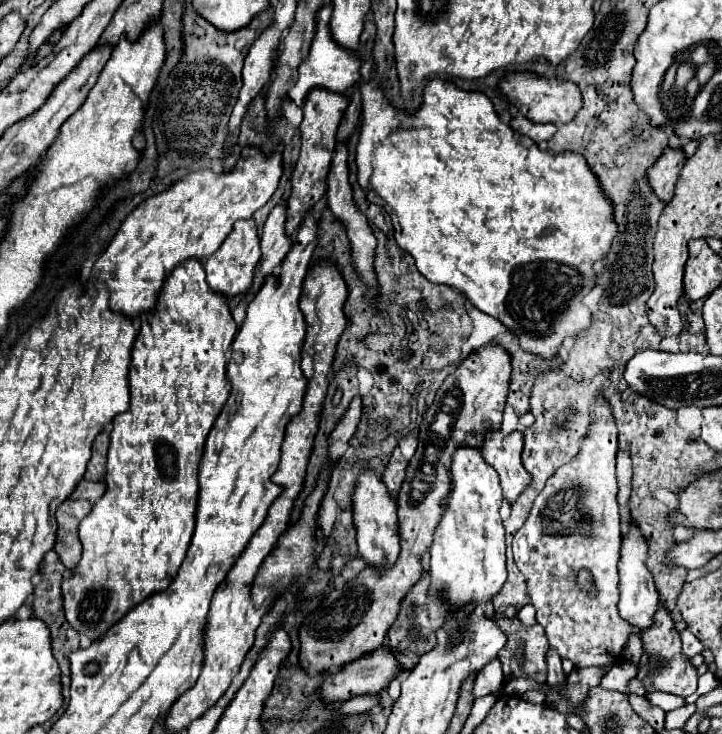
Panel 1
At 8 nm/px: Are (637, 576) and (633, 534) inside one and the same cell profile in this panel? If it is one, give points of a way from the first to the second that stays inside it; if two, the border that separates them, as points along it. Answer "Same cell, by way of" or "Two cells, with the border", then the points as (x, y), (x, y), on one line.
Same cell, by way of (633, 557)

